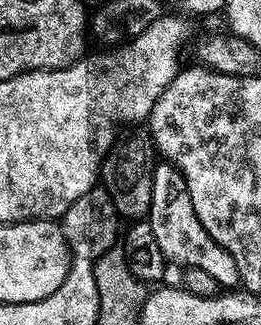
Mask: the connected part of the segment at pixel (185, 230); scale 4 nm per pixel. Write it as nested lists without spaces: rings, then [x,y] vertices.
[[[157,164],[154,171],[154,195],[150,203],[150,211],[146,220],[154,230],[154,239],[158,239],[158,247],[162,247],[165,262],[172,261],[179,267],[198,267],[198,271],[207,271],[221,290],[232,291],[241,284],[238,275],[238,263],[234,263],[234,255],[219,245],[202,225],[202,219],[194,215],[194,203],[190,203],[190,191],[186,187],[186,179],[173,165]]]

